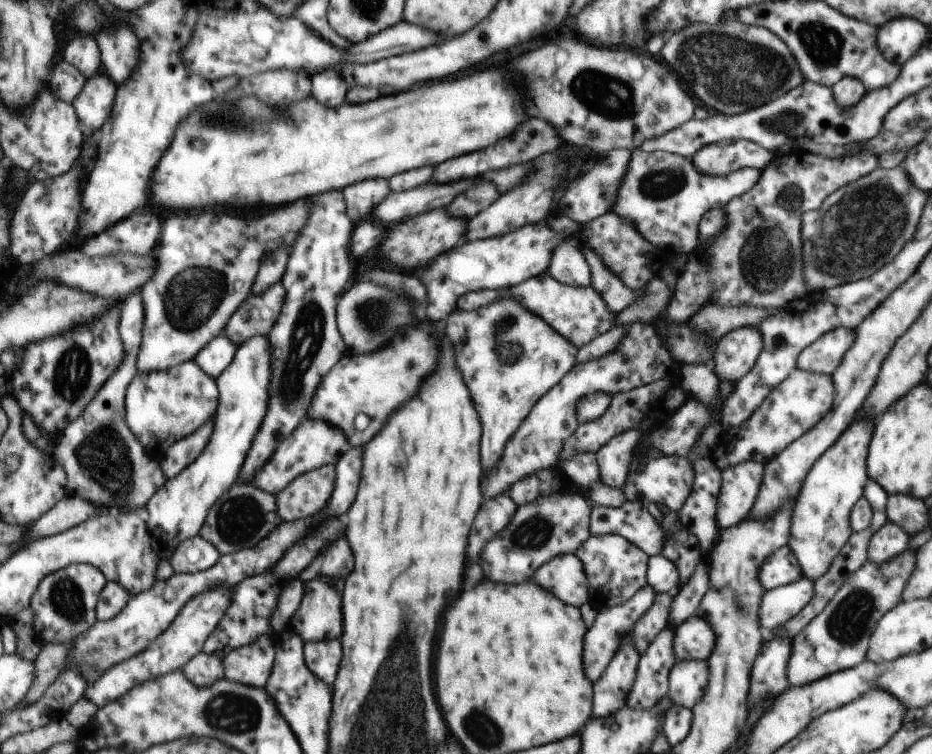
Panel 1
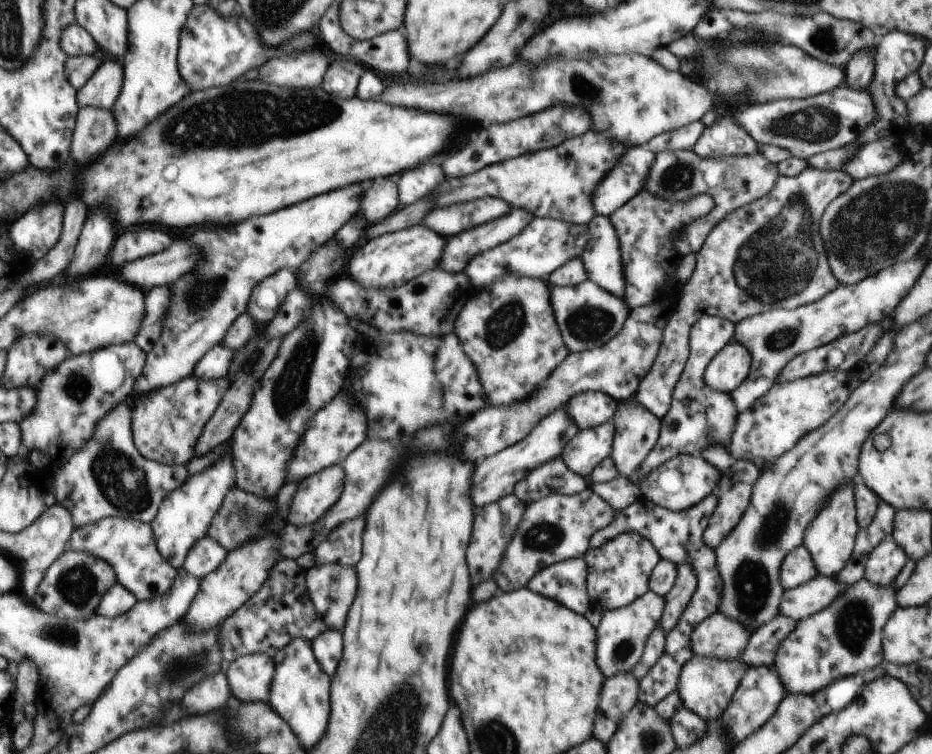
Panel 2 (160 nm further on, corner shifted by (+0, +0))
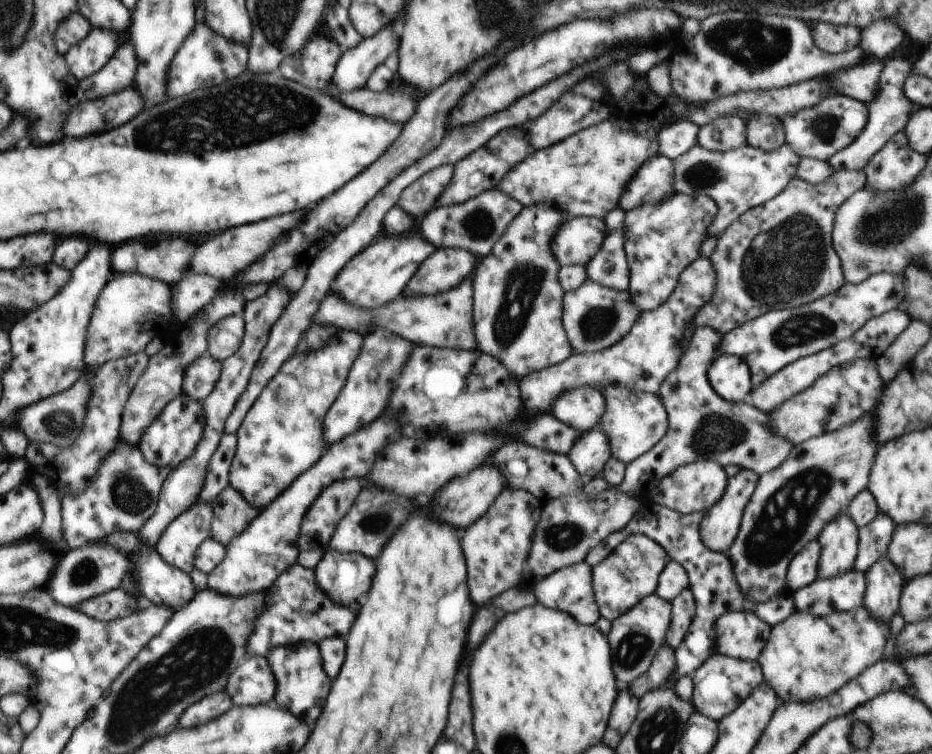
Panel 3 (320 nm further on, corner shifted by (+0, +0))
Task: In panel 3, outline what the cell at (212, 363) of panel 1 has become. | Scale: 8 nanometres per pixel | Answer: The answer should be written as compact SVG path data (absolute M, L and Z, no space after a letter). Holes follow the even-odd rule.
M207 353L189 366L181 394L204 401L216 387L222 370L222 361Z

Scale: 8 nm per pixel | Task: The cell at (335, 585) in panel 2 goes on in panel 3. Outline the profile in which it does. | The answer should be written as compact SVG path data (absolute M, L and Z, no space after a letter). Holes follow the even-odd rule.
M332 548L324 551L314 570L314 580L322 594L338 604L354 608L356 612L362 606L362 594L366 600L372 578L374 560L362 554L340 554Z

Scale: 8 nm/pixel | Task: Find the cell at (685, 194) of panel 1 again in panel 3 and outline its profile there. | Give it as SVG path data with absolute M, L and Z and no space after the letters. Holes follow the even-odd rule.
M748 143L726 152L710 152L697 145L672 159L672 178L676 188L673 192L693 196L705 195L714 200L717 214L706 234L706 238L714 238L723 234L742 214L780 194L782 188L786 188L788 182L796 177L800 160L800 156L786 143L780 150L770 152L754 148Z

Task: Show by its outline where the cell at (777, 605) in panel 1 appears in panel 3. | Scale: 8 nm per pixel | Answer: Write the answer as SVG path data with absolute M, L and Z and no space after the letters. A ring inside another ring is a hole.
M853 570L837 578L818 578L809 586L791 593L796 611L826 617L863 606L866 576Z

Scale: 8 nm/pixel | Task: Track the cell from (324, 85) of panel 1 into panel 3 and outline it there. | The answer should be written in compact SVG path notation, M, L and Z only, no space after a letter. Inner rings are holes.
M390 22L373 38L363 39L354 48L343 52L340 60L336 62L331 84L340 94L366 87L366 82L374 70L398 51L399 41L394 24Z

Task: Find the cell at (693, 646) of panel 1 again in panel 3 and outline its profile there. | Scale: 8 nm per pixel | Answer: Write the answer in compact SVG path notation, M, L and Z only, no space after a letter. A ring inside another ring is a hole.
M728 612L714 622L718 654L757 662L770 639L771 627L755 612Z

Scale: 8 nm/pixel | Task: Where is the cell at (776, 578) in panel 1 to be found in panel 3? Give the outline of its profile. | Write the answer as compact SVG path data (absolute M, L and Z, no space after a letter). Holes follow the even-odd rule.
M818 539L806 544L790 562L786 572L786 587L790 592L809 586L818 579L820 546Z

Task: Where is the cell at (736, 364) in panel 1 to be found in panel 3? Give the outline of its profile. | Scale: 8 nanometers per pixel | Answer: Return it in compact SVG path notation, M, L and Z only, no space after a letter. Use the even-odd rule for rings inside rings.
M734 354L716 357L707 378L714 392L729 402L743 402L753 390L749 367L744 359Z

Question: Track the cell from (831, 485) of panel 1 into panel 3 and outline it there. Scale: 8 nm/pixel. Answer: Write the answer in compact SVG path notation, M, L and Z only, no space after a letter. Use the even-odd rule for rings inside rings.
M848 514L830 520L818 536L818 578L837 578L854 570L859 532Z

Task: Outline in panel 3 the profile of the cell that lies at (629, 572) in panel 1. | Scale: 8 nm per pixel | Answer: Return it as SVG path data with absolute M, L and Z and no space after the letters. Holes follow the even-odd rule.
M632 534L620 542L597 566L592 567L592 582L599 614L612 622L655 593L658 576L670 562L666 550L644 534Z

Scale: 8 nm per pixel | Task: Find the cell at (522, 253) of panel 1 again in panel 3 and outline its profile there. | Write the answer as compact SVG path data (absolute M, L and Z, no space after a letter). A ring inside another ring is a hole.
M576 217L566 220L558 226L550 250L561 267L582 265L588 262L601 250L606 239L606 224L598 218Z

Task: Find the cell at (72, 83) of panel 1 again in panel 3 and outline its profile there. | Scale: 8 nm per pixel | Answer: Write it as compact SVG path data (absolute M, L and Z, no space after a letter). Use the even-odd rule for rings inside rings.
M92 27L82 42L74 44L65 54L69 70L80 81L98 73L116 53L120 36L116 31Z

